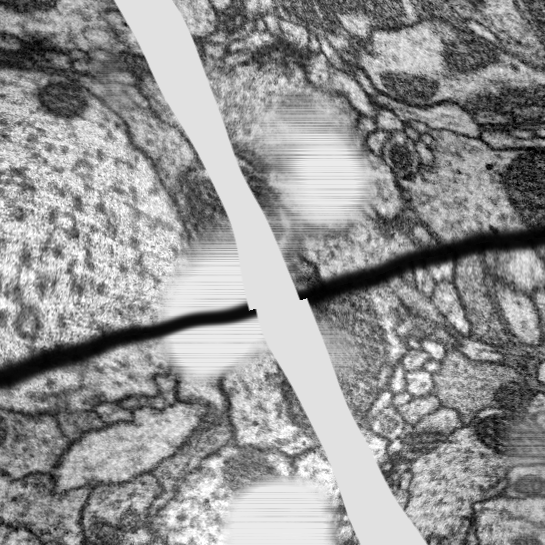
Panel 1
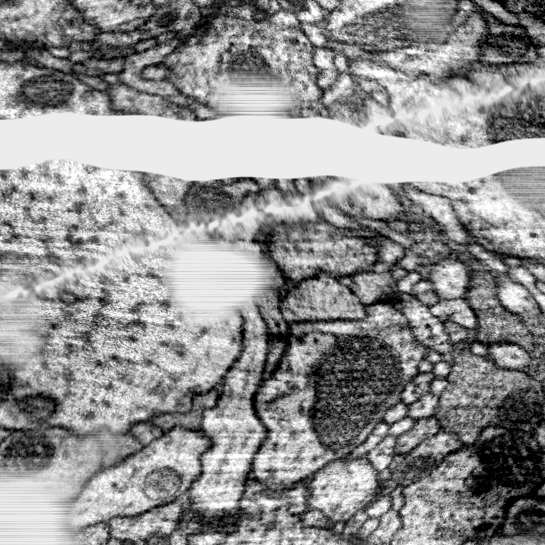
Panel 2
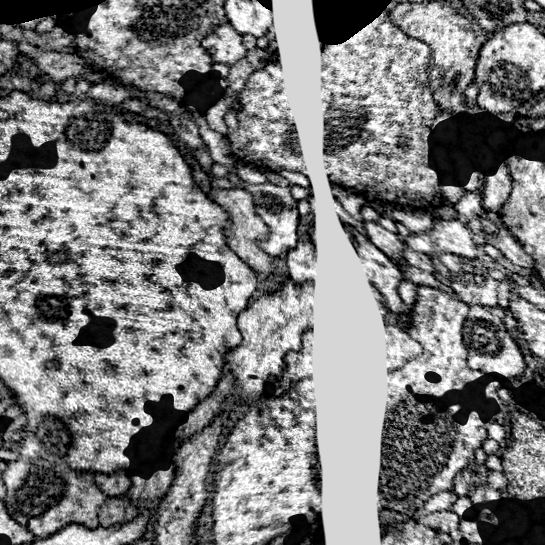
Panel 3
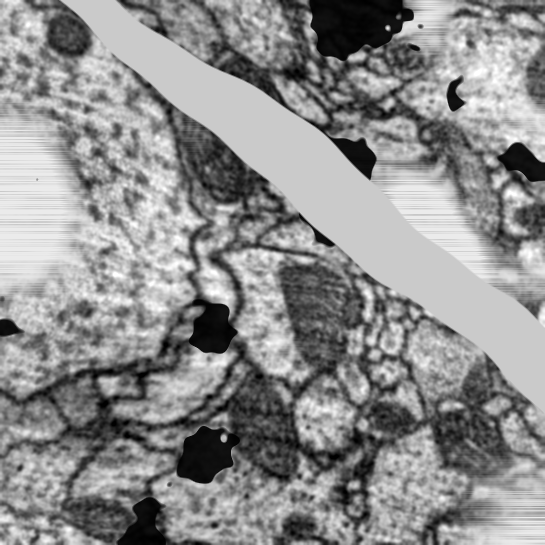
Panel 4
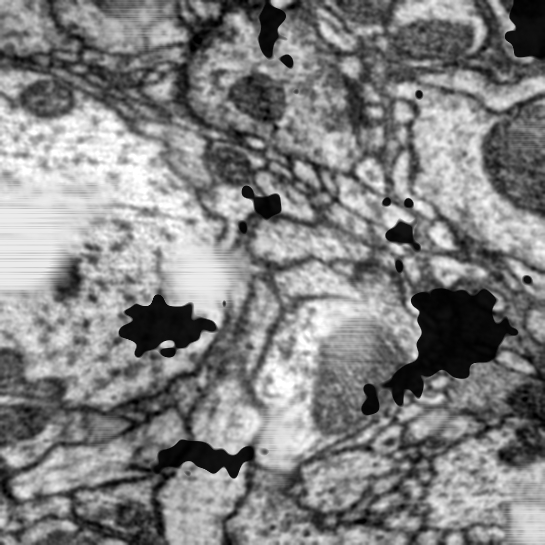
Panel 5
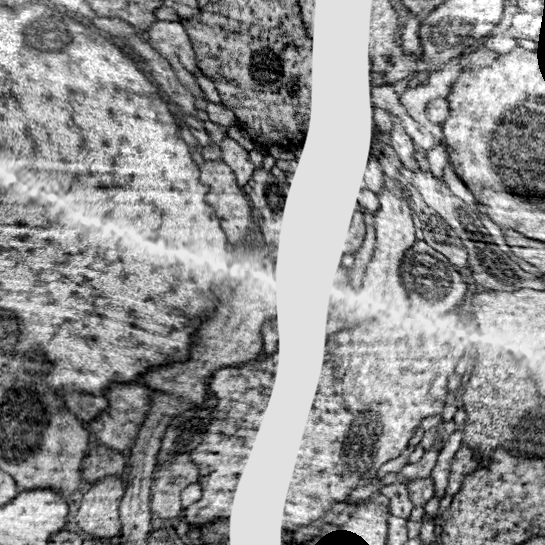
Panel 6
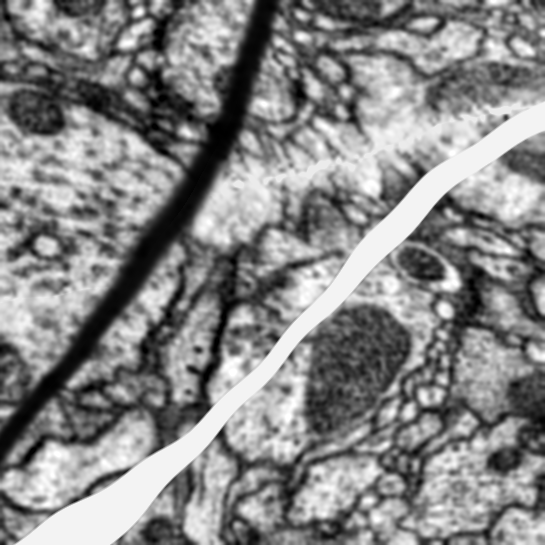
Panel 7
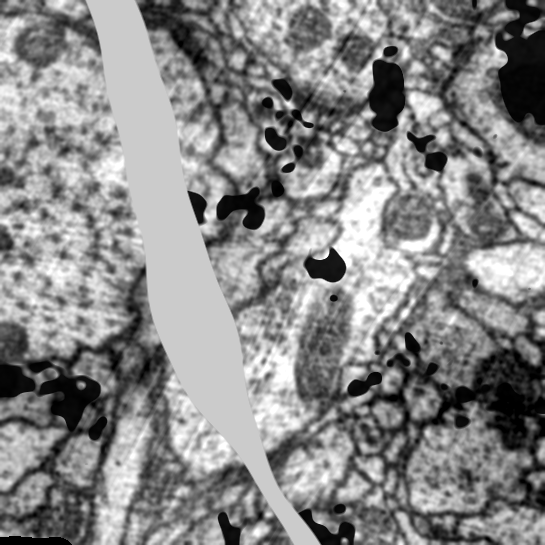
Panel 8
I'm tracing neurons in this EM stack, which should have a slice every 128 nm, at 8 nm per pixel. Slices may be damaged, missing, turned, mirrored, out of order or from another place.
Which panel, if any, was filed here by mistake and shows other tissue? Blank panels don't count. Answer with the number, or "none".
none

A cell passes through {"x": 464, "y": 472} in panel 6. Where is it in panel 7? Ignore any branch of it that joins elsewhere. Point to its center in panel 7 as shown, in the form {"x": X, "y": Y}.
{"x": 460, "y": 424}

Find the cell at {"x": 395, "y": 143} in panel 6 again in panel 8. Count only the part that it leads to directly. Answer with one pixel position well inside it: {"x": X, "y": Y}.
{"x": 402, "y": 140}

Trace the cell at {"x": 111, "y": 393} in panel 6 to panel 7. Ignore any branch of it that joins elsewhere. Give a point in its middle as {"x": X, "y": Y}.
{"x": 149, "y": 389}

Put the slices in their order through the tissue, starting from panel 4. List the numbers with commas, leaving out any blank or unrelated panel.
4, 1, 2, 5, 7, 3, 8, 6

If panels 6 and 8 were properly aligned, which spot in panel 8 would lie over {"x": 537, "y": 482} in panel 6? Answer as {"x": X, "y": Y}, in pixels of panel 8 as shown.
{"x": 506, "y": 435}

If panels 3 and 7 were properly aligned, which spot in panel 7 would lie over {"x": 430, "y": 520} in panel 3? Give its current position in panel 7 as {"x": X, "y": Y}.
{"x": 364, "y": 449}

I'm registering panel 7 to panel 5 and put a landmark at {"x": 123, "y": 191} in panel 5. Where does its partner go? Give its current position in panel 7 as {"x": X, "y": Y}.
{"x": 141, "y": 221}

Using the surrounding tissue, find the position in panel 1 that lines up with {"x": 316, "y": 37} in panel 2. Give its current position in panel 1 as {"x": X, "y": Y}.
{"x": 370, "y": 84}

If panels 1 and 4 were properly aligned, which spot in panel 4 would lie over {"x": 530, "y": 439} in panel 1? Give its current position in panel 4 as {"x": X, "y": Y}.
{"x": 498, "y": 451}

